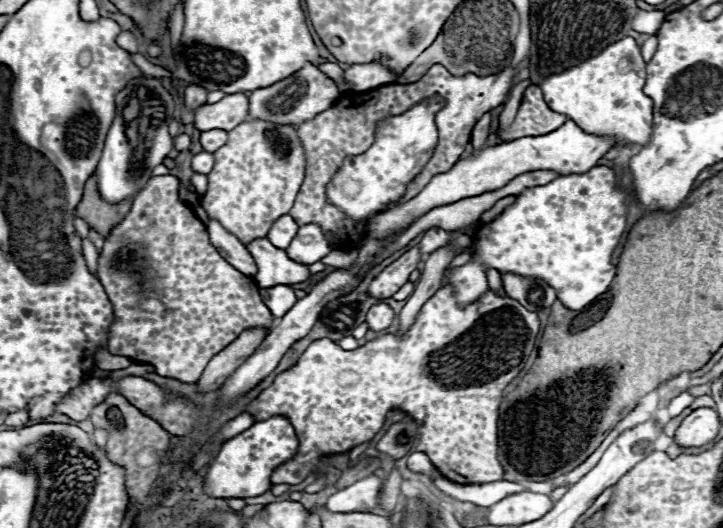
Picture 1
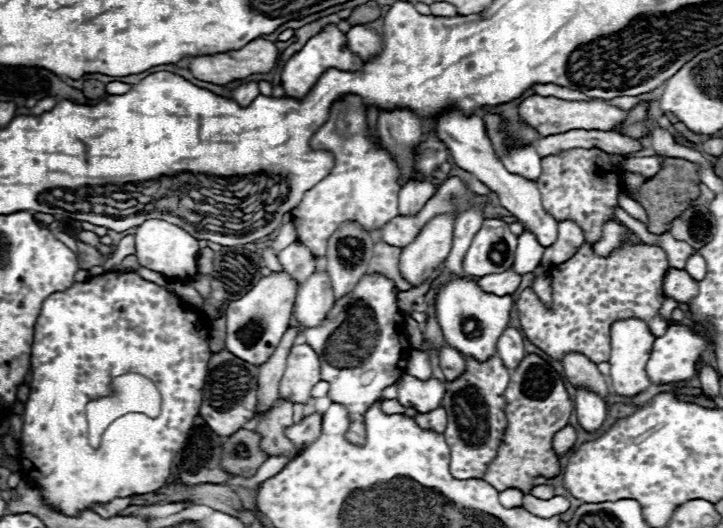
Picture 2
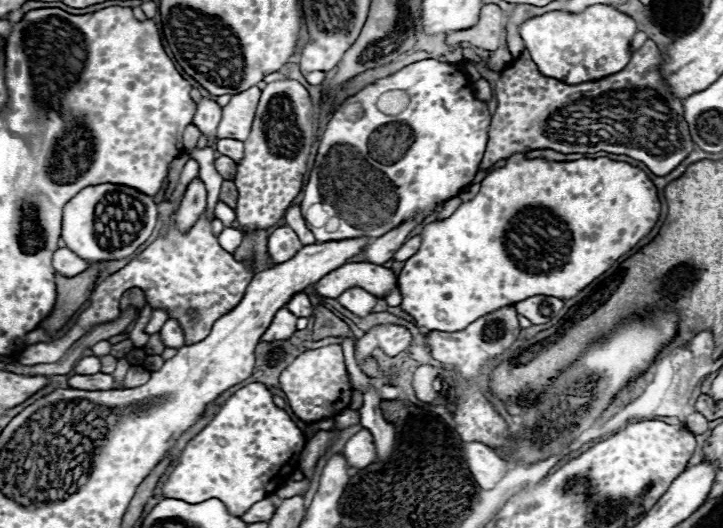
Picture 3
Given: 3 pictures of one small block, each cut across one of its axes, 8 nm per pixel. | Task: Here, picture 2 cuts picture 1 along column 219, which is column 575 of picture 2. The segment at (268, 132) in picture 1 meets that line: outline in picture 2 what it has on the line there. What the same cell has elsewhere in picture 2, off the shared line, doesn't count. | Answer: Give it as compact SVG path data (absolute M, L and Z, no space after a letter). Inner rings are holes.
M574 148L550 158L542 158L538 190L544 210L556 220L574 220L584 230L584 238L590 242L600 238L602 222L612 220L614 206L618 206L620 188L620 170L610 164L606 152L602 150Z

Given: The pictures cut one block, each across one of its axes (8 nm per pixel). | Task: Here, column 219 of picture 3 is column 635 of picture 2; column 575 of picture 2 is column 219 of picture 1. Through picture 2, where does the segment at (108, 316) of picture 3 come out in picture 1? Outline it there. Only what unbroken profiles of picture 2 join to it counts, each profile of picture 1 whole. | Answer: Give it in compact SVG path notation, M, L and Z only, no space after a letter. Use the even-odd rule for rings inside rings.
M156 176L136 194L130 212L118 222L104 240L98 258L96 276L102 282L112 306L114 324L110 326L108 350L116 356L128 356L138 362L152 364L160 376L170 376L182 382L196 382L204 366L246 328L270 328L272 314L258 294L254 278L232 268L218 250L210 244L206 226L178 196L176 176Z

